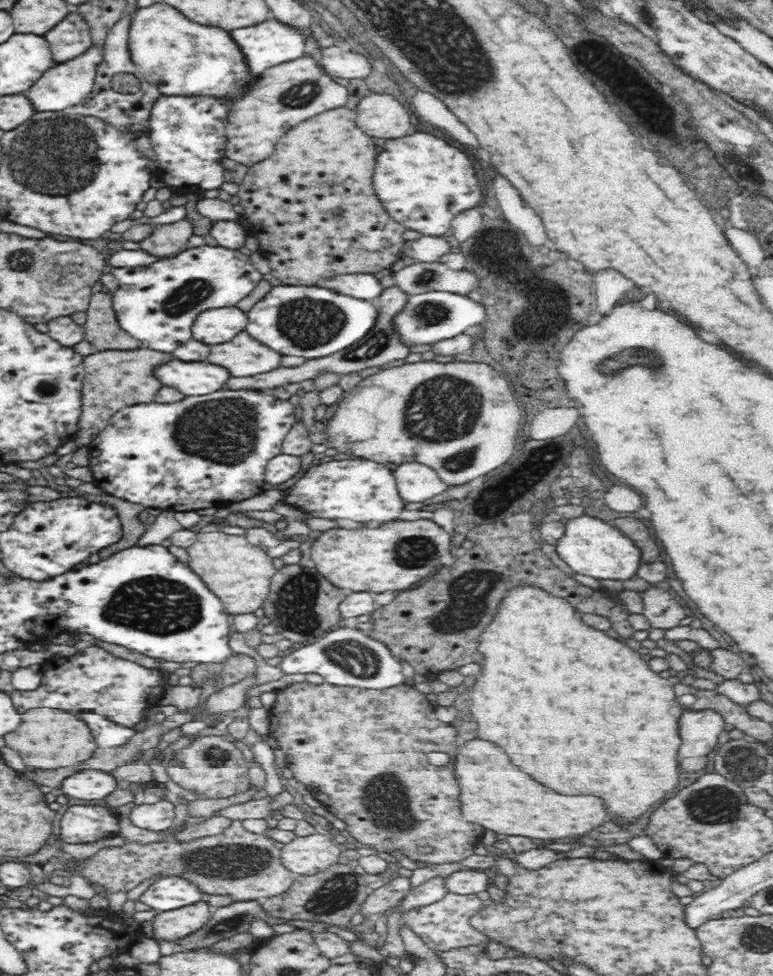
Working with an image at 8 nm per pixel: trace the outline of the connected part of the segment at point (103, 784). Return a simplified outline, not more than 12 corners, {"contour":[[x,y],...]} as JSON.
{"contour":[[83,770],[62,779],[57,792],[100,801],[118,787],[110,773]]}

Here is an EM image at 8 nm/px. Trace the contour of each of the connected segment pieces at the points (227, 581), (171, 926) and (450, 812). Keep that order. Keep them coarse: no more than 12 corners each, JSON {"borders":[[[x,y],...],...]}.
{"borders":[[[196,534],[189,567],[230,616],[253,614],[276,572],[244,536]],[[206,902],[159,913],[152,938],[174,942],[200,930],[211,918]],[[414,687],[277,690],[287,775],[349,838],[470,856],[457,730]]]}

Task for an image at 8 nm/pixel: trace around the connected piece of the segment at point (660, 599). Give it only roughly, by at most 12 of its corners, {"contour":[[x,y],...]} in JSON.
{"contour":[[651,585],[640,594],[652,628],[670,630],[686,617],[667,591]]}

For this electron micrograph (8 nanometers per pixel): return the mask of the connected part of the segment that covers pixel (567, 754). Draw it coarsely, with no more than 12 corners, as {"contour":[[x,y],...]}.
{"contour":[[569,600],[483,630],[478,739],[625,828],[680,780],[683,713]]}

